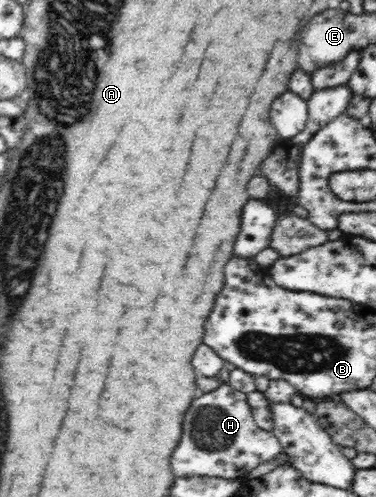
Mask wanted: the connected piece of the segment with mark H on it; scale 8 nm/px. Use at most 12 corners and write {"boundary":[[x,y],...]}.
{"boundary":[[229,383],[194,400],[170,460],[234,479],[283,452]]}

